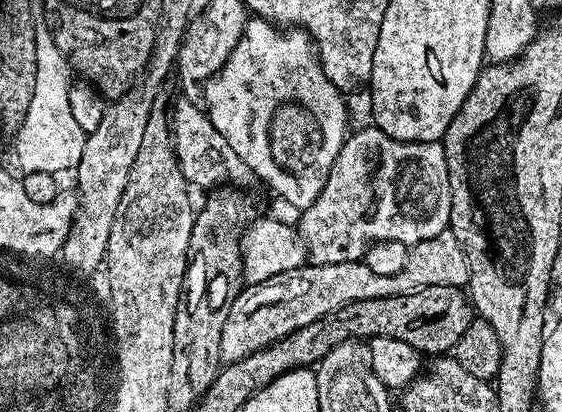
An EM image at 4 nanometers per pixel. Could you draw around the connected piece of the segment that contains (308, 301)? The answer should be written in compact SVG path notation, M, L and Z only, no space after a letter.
M449 228L440 232L440 236L432 236L432 240L417 242L409 247L407 266L396 275L377 275L366 266L365 261L323 266L303 264L296 270L272 276L263 282L243 285L234 297L224 322L224 332L220 334L220 356L226 364L244 360L244 356L356 300L384 298L387 294L408 294L412 290L421 290L423 286L462 288L467 285L469 276L462 242L456 240Z

